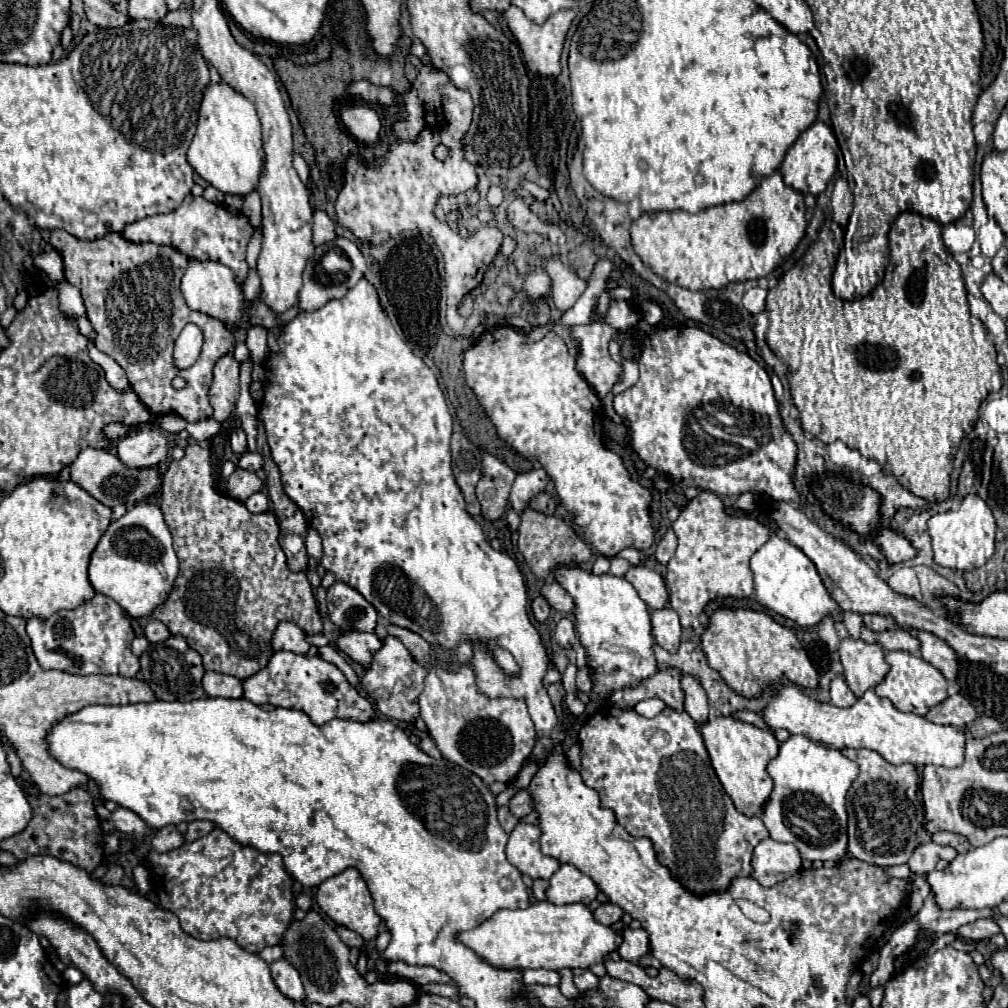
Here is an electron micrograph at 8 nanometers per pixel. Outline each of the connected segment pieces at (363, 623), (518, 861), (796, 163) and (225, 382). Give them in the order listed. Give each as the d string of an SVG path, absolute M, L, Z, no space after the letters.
M334 582L328 588L328 618L340 630L374 632L378 612L352 586Z
M518 822L510 832L506 856L522 874L528 874L534 880L550 880L550 876L560 868L560 862L542 854L538 844L540 834L542 830L536 824Z
M816 120L808 130L804 130L798 136L798 140L786 152L786 156L778 168L784 178L784 184L788 184L790 188L794 188L802 194L818 196L820 192L824 192L828 180L836 172L836 150L838 150L838 142L836 142L834 132L824 122Z
M224 354L213 368L213 381L208 392L212 404L212 418L222 423L236 408L238 402L238 362L232 354Z

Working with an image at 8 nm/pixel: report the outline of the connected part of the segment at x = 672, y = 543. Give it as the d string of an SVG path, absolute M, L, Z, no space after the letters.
M668 528L668 530L666 530L666 534L662 536L662 540L660 540L660 542L658 542L658 546L656 546L654 560L656 560L656 562L660 562L662 566L666 566L666 564L668 564L668 560L674 556L674 552L676 552L676 534L674 534L674 530L672 530L672 528Z

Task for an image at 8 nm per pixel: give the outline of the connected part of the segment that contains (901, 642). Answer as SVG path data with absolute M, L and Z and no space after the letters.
M862 628L864 642L870 644L880 644L884 650L906 650L910 654L920 650L920 640L906 628L896 628L896 630L884 630L884 632L874 632L870 628Z

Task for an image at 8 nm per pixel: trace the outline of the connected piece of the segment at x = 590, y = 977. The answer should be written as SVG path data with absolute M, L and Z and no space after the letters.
M588 970L588 972L580 974L580 976L574 976L574 984L582 992L594 992L594 990L600 988L600 978Z

